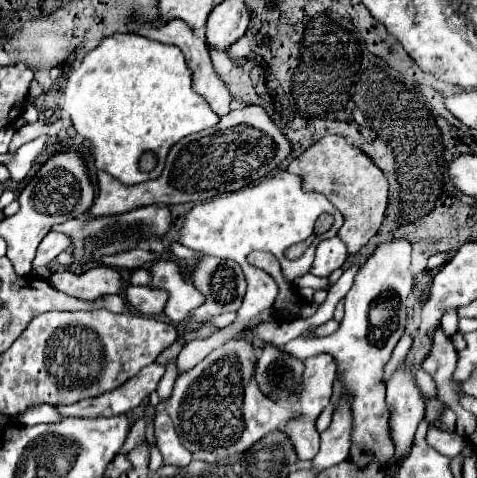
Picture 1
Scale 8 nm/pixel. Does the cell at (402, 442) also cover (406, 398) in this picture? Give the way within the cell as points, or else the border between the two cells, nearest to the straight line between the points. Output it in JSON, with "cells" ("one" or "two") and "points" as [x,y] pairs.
{"cells":"one","points":[[404,419]]}

